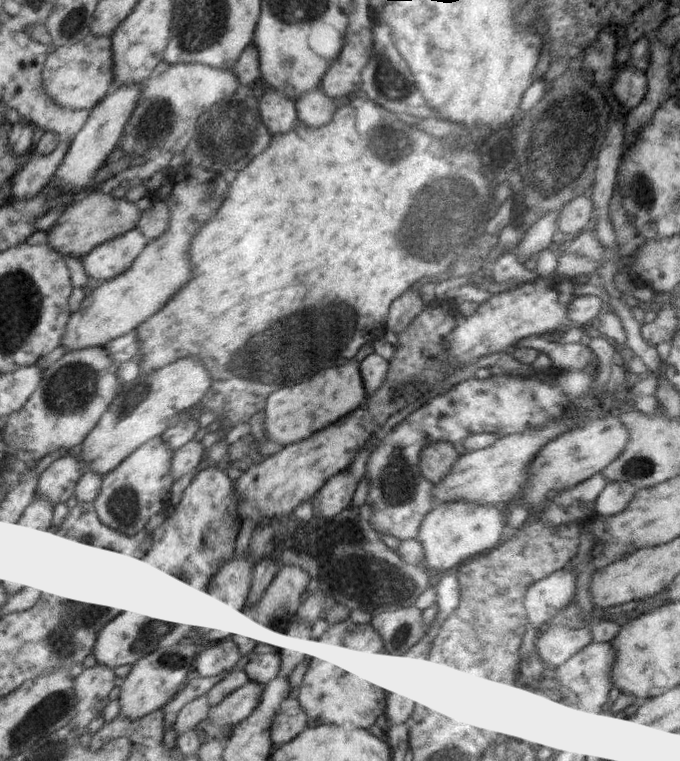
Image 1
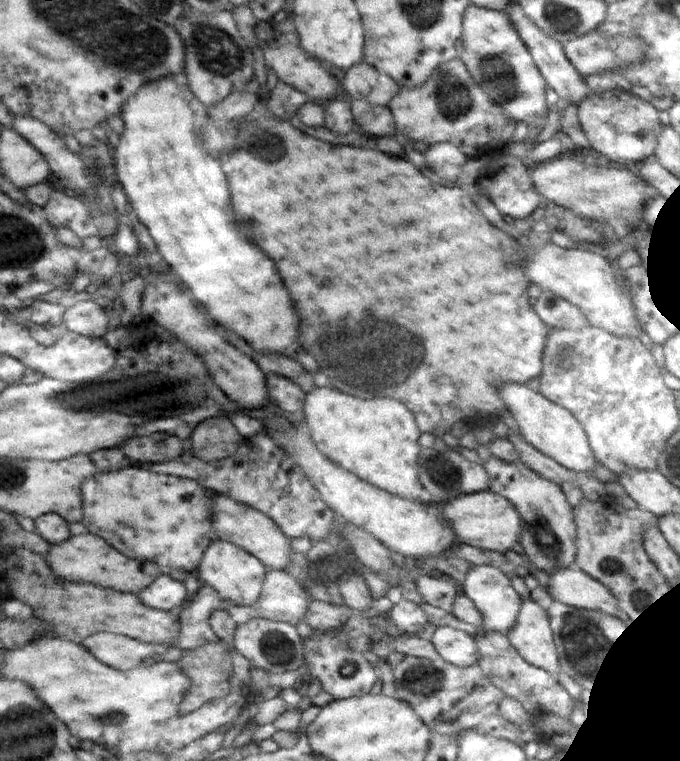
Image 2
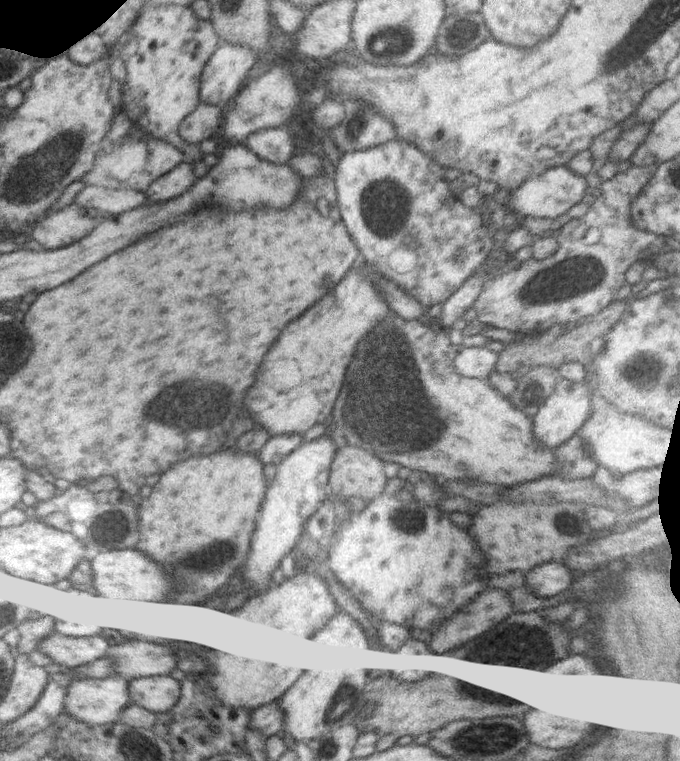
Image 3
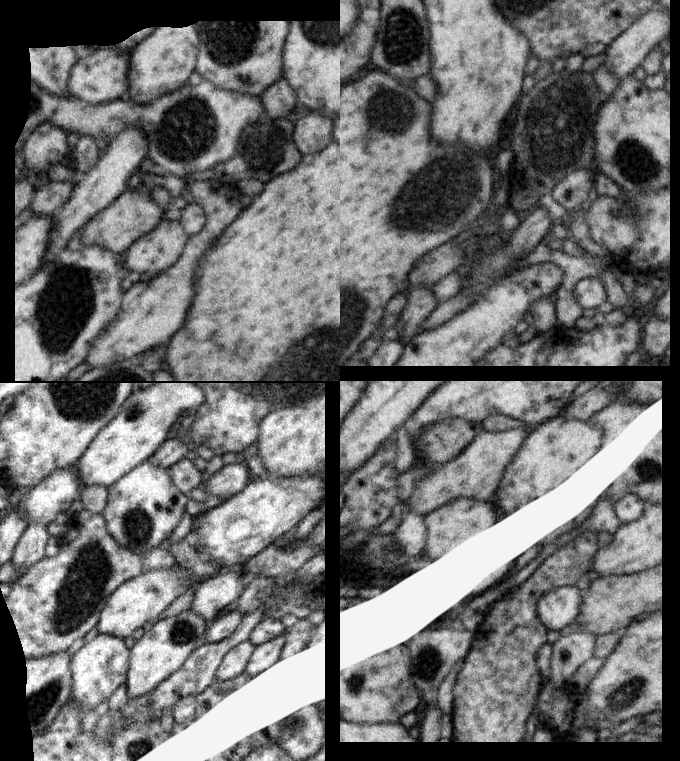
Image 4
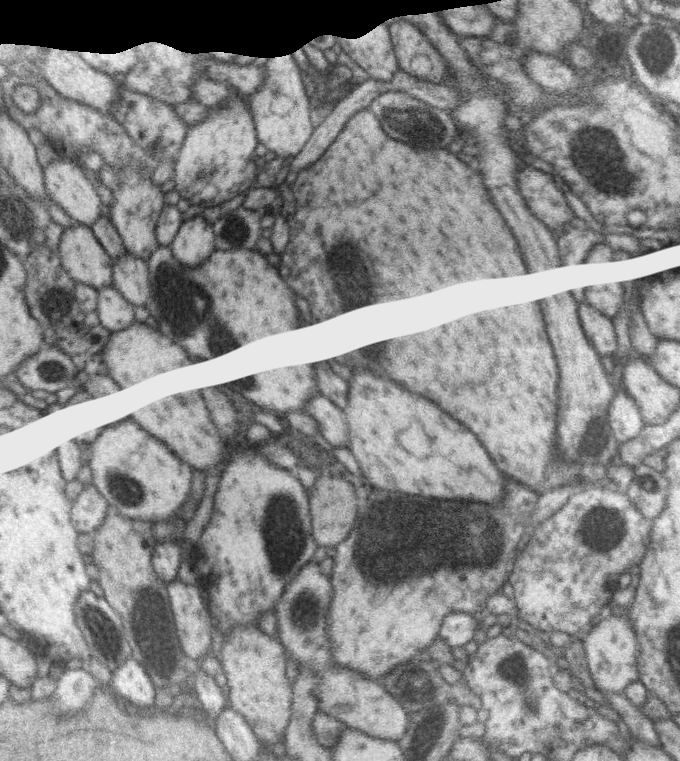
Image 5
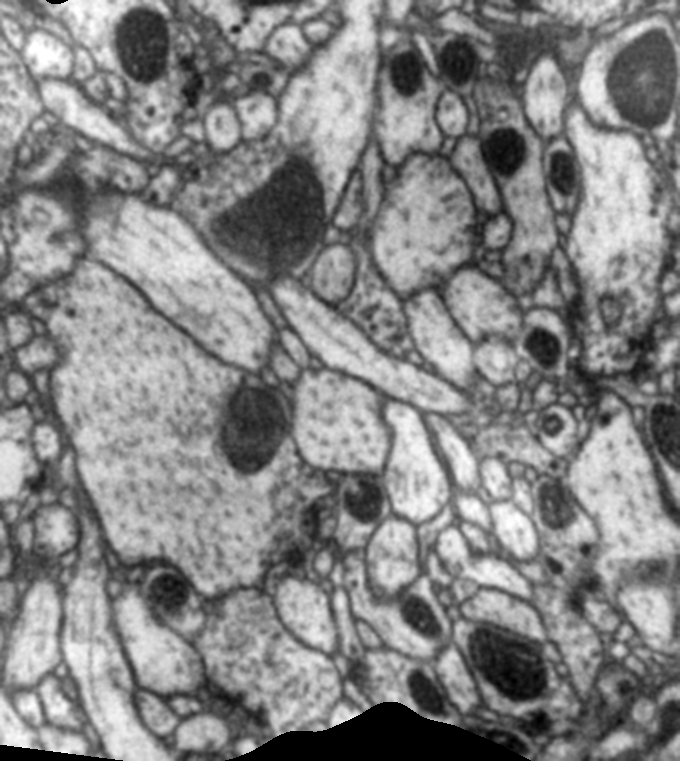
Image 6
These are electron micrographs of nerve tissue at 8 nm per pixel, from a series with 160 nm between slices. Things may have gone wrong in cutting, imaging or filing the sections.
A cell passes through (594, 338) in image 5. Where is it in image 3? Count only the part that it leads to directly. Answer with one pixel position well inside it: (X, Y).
(175, 184)

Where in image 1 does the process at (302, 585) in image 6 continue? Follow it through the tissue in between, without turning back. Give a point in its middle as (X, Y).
(151, 401)

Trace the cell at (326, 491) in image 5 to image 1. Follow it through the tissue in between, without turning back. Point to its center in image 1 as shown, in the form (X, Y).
(437, 459)

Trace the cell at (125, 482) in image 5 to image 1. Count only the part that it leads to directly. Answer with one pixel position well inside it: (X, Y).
(457, 530)

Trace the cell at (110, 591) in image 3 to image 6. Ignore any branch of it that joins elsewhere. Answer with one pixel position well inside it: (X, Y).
(419, 484)

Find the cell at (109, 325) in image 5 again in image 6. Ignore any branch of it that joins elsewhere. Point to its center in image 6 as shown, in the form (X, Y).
(497, 480)

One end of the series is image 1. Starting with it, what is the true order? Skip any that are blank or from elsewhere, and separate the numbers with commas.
1, 4, 2, 6, 3, 5

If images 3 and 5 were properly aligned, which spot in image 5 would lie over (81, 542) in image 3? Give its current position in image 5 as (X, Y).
(229, 215)

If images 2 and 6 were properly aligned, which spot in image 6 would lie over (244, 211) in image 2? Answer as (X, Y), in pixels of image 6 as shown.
(108, 272)

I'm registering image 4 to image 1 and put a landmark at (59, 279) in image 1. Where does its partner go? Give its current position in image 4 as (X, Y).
(107, 272)

